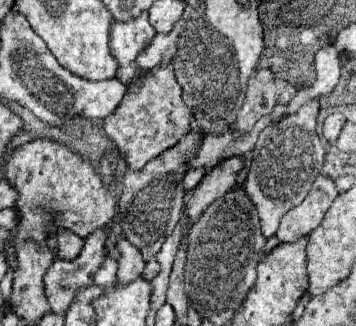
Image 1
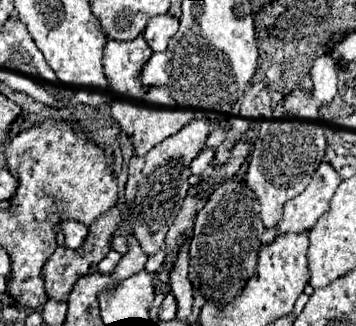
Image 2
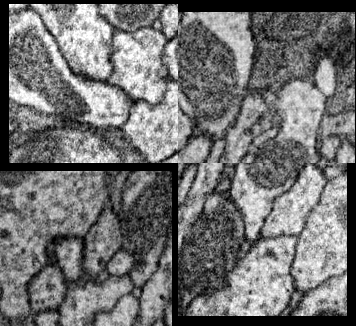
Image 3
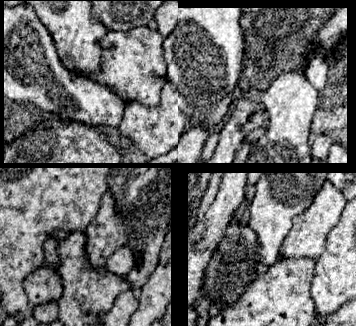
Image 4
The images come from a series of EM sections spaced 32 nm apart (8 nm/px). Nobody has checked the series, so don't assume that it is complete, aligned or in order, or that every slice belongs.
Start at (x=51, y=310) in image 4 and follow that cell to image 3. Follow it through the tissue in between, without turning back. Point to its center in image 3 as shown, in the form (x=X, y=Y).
(x=46, y=321)

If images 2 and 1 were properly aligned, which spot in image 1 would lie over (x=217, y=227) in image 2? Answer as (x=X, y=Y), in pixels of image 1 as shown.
(x=213, y=243)

